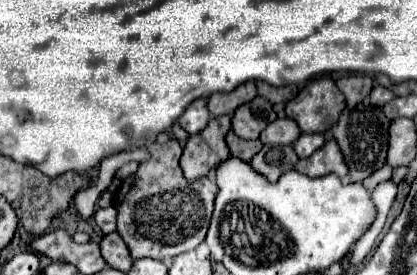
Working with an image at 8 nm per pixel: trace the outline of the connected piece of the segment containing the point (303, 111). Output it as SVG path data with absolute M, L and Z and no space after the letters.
M333 78L311 80L293 100L287 102L287 118L295 120L303 134L325 134L341 116L345 98Z

